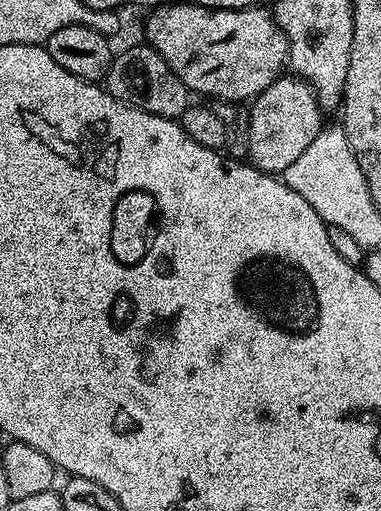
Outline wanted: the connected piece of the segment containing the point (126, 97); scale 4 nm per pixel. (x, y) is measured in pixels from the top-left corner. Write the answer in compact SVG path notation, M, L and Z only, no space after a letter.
M146 44L131 46L124 54L116 53L112 57L105 88L114 98L133 108L141 108L145 112L166 118L182 119L189 105L187 85L175 75L169 64L165 64L163 57Z

